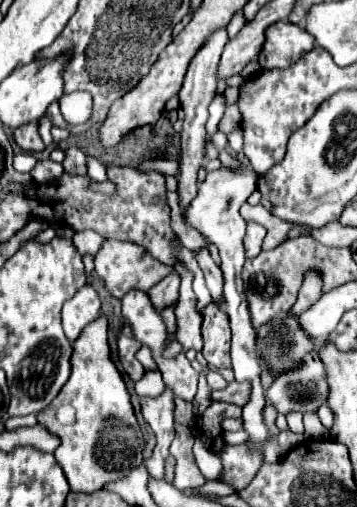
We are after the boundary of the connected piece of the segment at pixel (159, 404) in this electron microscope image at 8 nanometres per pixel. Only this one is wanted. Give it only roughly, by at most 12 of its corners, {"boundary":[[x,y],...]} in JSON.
{"boundary":[[171,388],[141,398],[143,418],[157,438],[143,464],[163,480],[165,458],[175,438]]}

